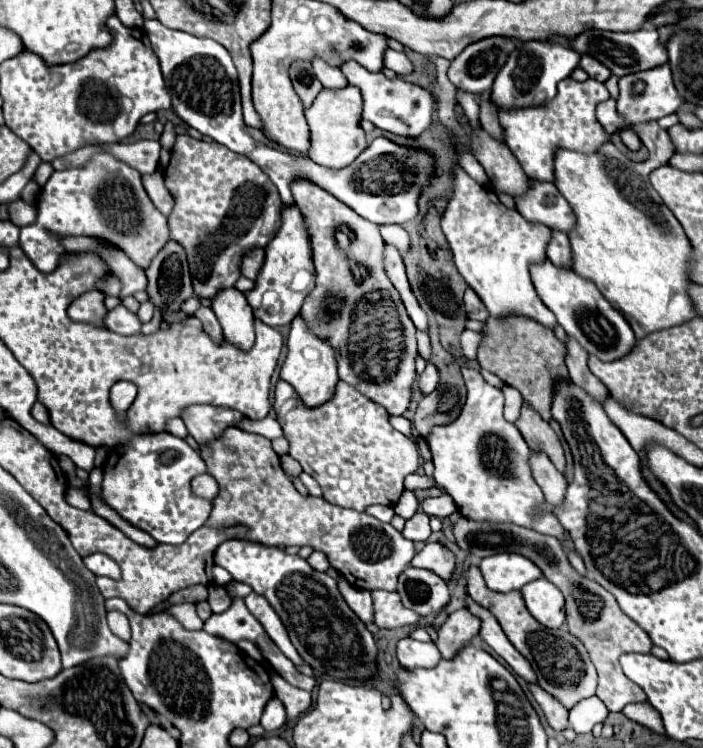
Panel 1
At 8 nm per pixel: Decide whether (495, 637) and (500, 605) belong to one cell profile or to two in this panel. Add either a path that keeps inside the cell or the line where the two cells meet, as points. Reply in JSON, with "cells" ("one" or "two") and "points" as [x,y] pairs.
{"cells":"two","points":[[467,596],[470,596],[478,605],[485,607],[494,615],[510,643],[528,659],[530,665],[534,668],[538,684]]}

